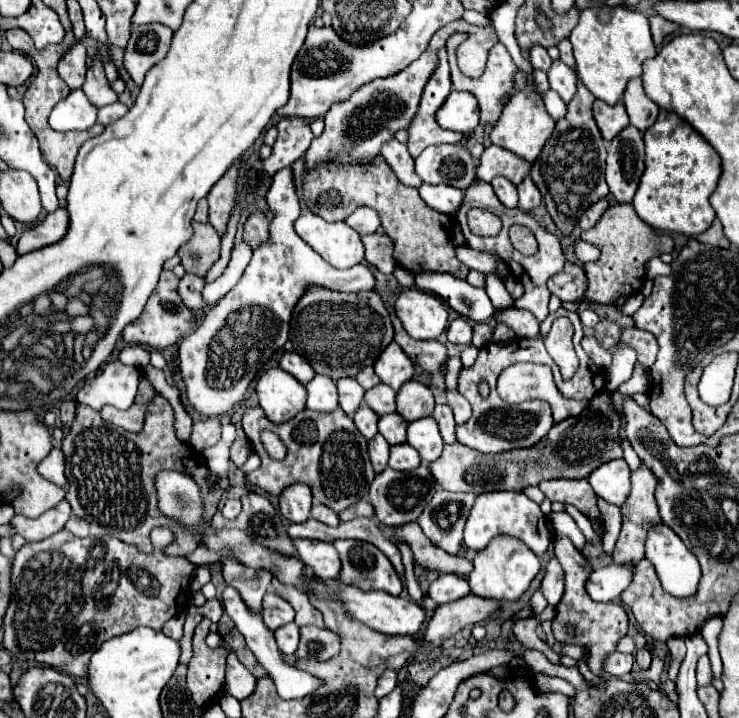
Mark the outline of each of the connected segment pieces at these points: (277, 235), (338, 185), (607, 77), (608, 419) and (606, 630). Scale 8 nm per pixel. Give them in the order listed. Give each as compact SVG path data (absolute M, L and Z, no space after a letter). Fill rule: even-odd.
M284 167L272 177L272 185L266 193L266 201L274 211L274 217L270 221L270 241L262 243L254 251L252 261L248 263L238 285L232 287L226 293L226 297L220 299L214 307L210 307L210 311L206 313L198 329L192 331L188 337L184 337L178 347L178 367L180 367L182 381L186 385L186 397L190 405L200 415L206 415L206 417L228 415L236 409L236 405L240 405L246 399L248 385L262 371L266 361L284 347L288 339L292 309L308 285L324 285L334 291L364 291L364 289L370 291L376 287L376 277L372 275L368 265L360 263L344 271L334 269L312 247L304 245L304 241L300 241L300 237L294 233L294 221L296 217L300 217L300 199L296 195L292 167Z
M382 155L374 157L368 165L344 165L336 169L336 165L330 163L314 169L314 173L304 175L302 189L308 209L326 221L344 221L354 209L362 205L372 207L380 215L384 231L396 243L394 259L410 273L442 271L452 273L460 279L468 275L468 267L464 267L454 255L454 247L466 243L464 235L460 233L458 221L424 205L424 201L420 201L418 189L400 183Z
M596 5L580 13L580 21L570 33L570 43L574 47L576 75L586 85L586 89L596 97L614 105L626 89L628 79L642 75L642 63L656 57L656 47L652 43L648 19L626 7Z
M600 391L594 395L594 401L598 401L598 411L586 409L578 417L568 417L560 423L554 423L550 433L542 441L526 449L484 455L460 443L446 445L442 455L434 463L430 463L430 473L436 479L438 487L474 495L490 491L524 491L528 485L538 485L544 479L584 479L602 463L622 457L622 449L618 443L620 415L610 405L610 393Z
M558 537L554 541L554 555L560 561L564 569L564 597L556 607L556 617L552 621L552 633L556 641L574 643L574 645L586 645L592 649L592 673L604 675L604 661L614 651L616 641L626 635L628 629L628 617L626 611L616 603L596 603L590 599L590 595L584 589L584 583L590 575L590 567L584 559L584 555L572 545L568 537ZM566 627L574 627L574 635L566 631Z

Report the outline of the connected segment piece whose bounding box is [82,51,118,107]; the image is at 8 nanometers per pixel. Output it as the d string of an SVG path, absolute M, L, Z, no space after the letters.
M100 51L92 59L92 67L86 73L86 83L82 89L90 99L90 103L96 107L104 107L118 101L118 95L112 93L112 89L108 89L108 79L104 75L104 63Z

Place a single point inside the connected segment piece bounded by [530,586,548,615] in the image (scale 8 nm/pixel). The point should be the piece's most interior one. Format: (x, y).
(538, 602)

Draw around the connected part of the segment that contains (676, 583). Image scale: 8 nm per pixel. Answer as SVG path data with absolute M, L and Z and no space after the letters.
M662 523L662 525L656 525L650 529L648 541L646 541L646 559L654 565L662 587L670 595L690 597L696 593L698 581L700 581L700 565L698 565L696 557L686 549L686 545L680 541L680 537L668 525Z

